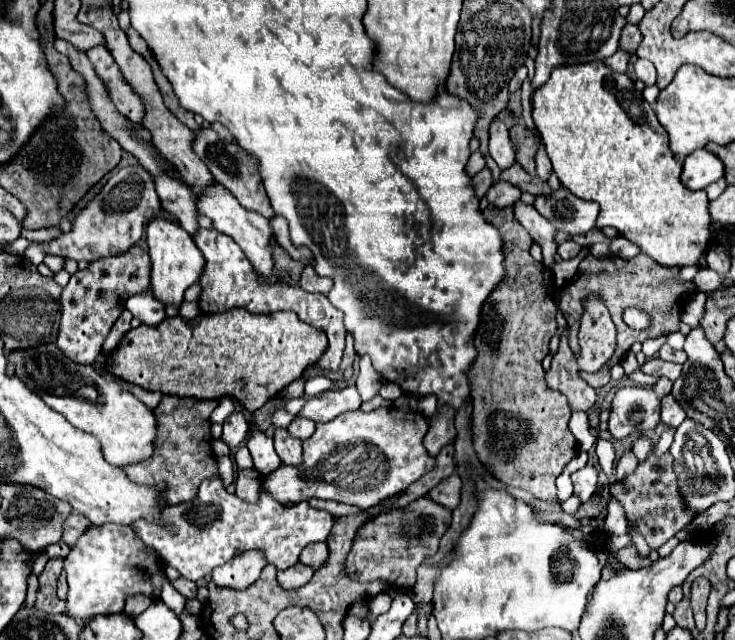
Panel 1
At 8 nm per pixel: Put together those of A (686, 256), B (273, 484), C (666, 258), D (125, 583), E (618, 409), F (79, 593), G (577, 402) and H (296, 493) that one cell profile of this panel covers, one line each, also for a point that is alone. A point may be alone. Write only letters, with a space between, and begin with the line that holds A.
A C
B H
D F
E
G

